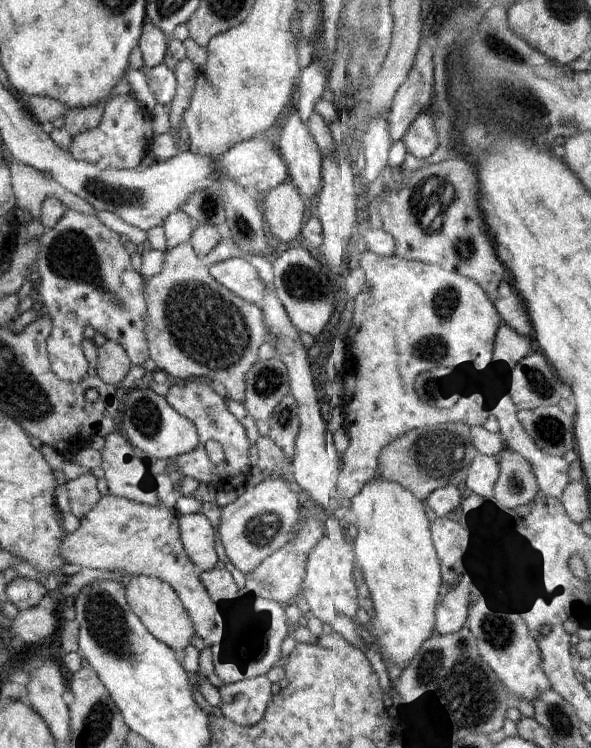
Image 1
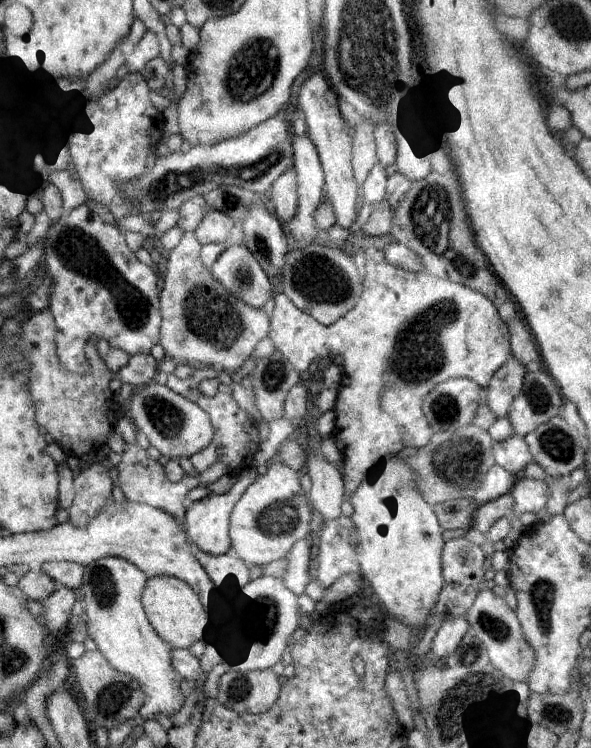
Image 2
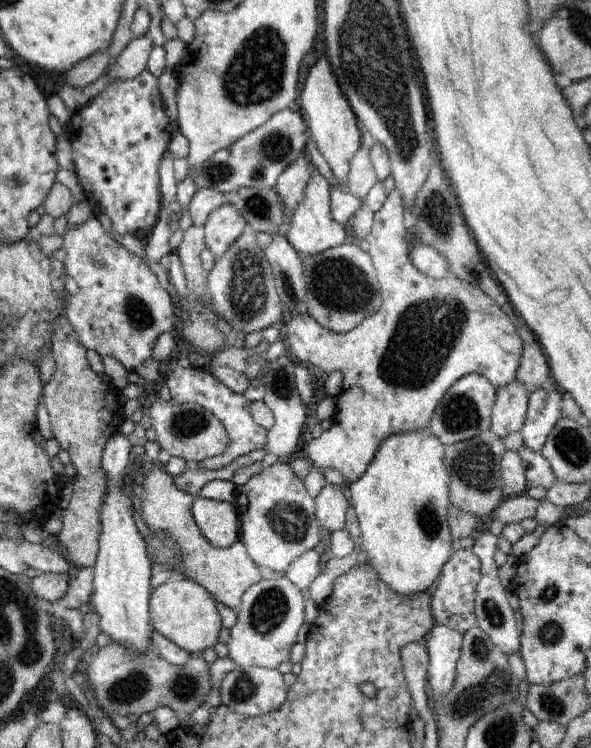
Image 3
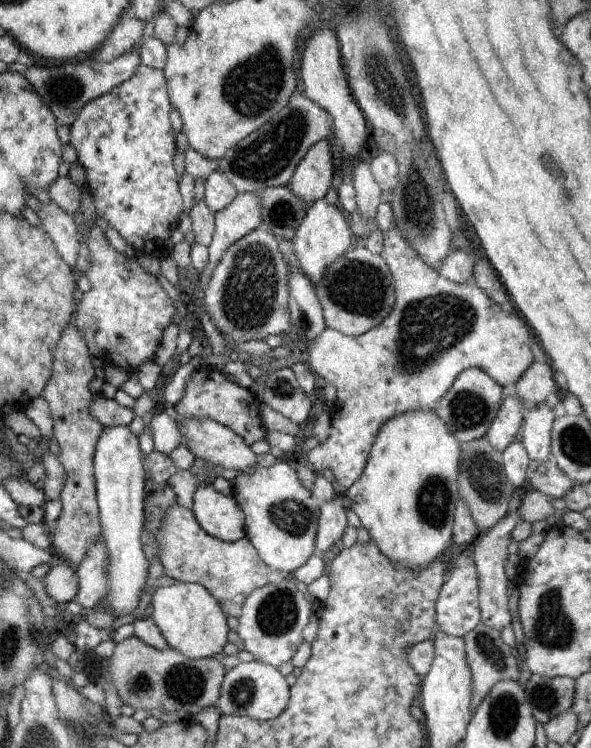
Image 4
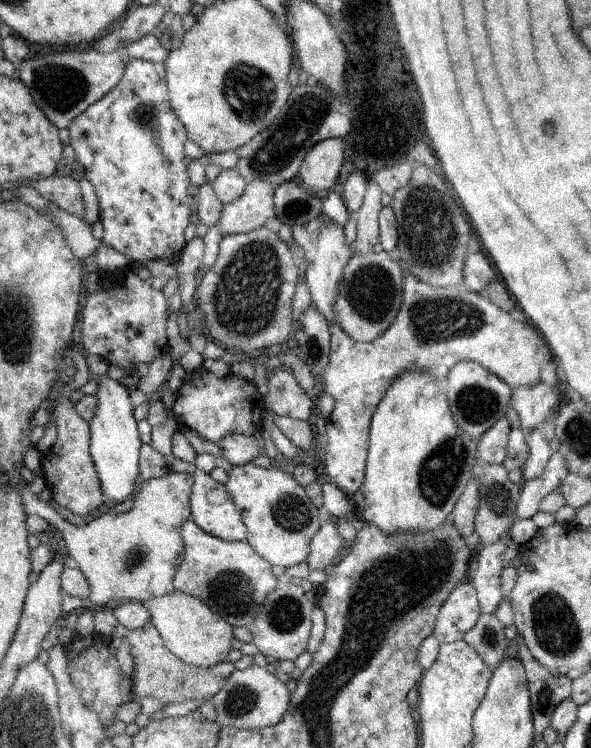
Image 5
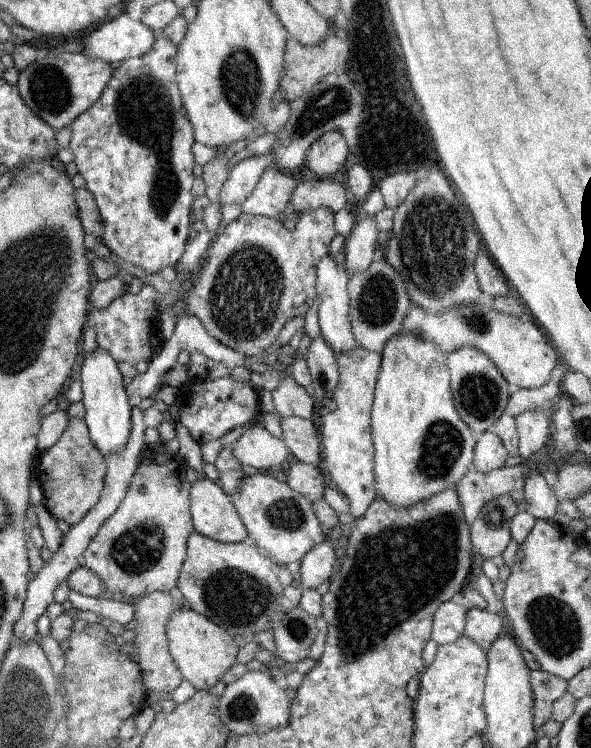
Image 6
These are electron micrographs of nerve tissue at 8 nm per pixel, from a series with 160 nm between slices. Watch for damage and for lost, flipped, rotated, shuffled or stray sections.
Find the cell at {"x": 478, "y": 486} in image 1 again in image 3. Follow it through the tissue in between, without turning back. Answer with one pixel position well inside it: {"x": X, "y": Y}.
{"x": 515, "y": 484}

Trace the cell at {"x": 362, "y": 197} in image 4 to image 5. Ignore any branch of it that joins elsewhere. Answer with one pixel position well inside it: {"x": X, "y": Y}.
{"x": 368, "y": 219}

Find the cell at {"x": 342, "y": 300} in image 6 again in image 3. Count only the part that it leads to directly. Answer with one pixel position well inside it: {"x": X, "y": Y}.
{"x": 313, "y": 230}

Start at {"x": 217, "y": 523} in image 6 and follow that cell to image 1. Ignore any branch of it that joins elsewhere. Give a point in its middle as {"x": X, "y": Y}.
{"x": 197, "y": 534}

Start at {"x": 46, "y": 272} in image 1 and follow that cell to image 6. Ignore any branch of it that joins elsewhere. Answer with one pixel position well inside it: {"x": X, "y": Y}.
{"x": 129, "y": 329}

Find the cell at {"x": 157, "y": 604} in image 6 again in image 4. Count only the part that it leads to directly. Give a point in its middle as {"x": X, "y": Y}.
{"x": 146, "y": 678}

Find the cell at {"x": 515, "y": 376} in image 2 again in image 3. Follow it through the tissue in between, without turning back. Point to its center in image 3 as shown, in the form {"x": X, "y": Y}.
{"x": 509, "y": 412}

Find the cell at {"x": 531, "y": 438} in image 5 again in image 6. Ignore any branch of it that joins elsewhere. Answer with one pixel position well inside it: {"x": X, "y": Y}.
{"x": 541, "y": 502}

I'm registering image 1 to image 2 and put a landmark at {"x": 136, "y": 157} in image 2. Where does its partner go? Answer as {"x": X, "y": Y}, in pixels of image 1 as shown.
{"x": 136, "y": 167}

